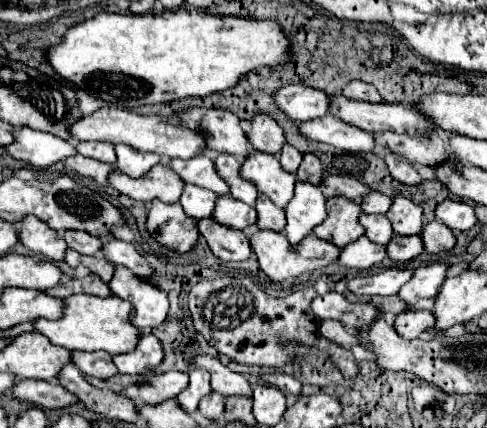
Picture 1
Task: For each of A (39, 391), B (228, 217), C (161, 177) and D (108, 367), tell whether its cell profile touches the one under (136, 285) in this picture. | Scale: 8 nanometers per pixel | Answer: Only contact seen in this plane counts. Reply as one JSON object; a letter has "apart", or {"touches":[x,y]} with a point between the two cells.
{"A":"apart","B":"apart","C":"apart","D":"apart"}

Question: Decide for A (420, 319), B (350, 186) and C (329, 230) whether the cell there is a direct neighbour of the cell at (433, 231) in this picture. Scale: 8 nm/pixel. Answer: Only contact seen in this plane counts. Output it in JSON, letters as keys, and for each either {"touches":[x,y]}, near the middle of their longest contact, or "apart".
{"A":"apart","B":"apart","C":"apart"}

